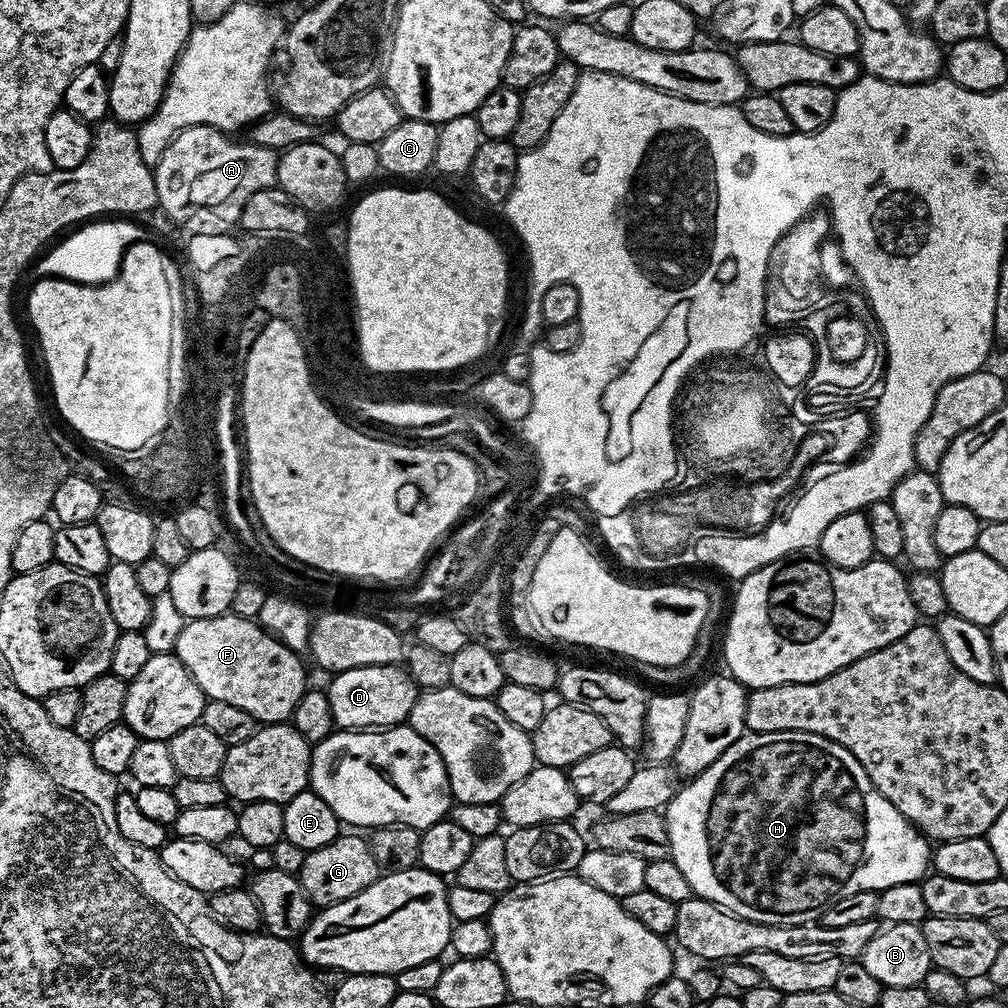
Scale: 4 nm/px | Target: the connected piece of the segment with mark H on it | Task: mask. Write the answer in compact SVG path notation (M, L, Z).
M748 732L734 742L714 761L705 772L693 776L679 789L666 806L666 819L670 846L670 858L686 874L693 893L699 899L713 900L728 912L738 914L750 922L762 922L774 926L794 926L819 921L821 914L834 902L846 898L846 894L858 894L858 890L883 892L890 886L914 884L925 879L930 868L930 841L920 829L914 827L891 802L870 782L866 770L838 742L809 732Z

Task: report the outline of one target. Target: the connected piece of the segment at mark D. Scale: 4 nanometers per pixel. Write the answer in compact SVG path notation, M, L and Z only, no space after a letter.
M395 664L364 665L335 673L332 685L326 688L330 710L340 730L383 730L407 721L414 706L418 689L403 667Z

